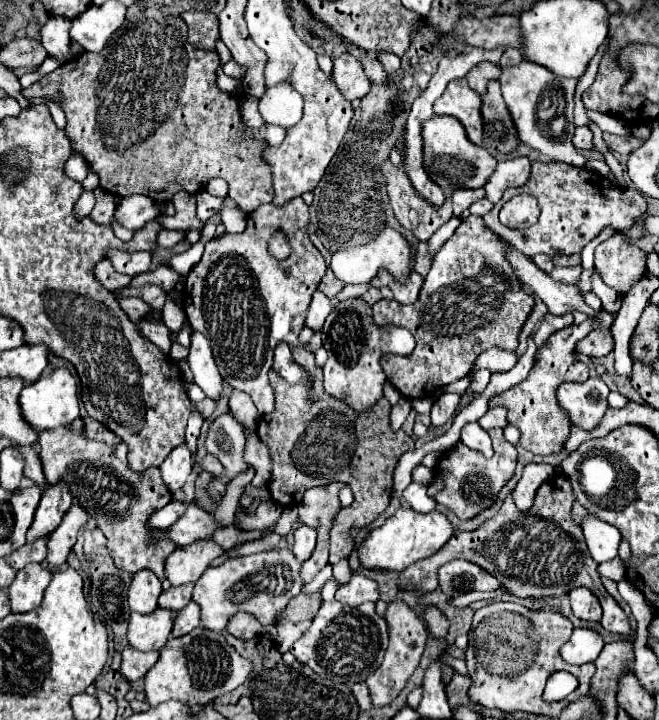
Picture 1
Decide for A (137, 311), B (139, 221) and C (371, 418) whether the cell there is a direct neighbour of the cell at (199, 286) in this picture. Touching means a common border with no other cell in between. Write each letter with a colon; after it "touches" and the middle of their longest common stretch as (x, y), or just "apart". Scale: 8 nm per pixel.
A: apart
B: apart
C: touches (268, 379)

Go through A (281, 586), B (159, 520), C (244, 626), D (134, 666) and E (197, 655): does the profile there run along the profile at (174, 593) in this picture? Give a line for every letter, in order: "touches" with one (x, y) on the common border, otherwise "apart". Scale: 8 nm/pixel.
A: touches (192, 591)
B: apart
C: apart
D: apart
E: apart

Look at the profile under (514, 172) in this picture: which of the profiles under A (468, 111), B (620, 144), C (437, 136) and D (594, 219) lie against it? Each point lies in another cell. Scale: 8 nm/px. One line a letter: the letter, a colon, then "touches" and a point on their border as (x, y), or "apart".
A: apart
B: apart
C: touches (490, 175)
D: touches (518, 186)

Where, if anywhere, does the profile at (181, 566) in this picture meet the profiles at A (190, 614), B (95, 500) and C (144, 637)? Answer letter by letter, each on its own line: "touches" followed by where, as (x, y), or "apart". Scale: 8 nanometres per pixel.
A: apart
B: touches (164, 562)
C: apart

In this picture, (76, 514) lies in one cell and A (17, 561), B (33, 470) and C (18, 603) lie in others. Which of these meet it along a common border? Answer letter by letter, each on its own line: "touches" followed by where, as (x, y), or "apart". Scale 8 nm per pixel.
A: touches (46, 549)
B: apart
C: touches (47, 568)

